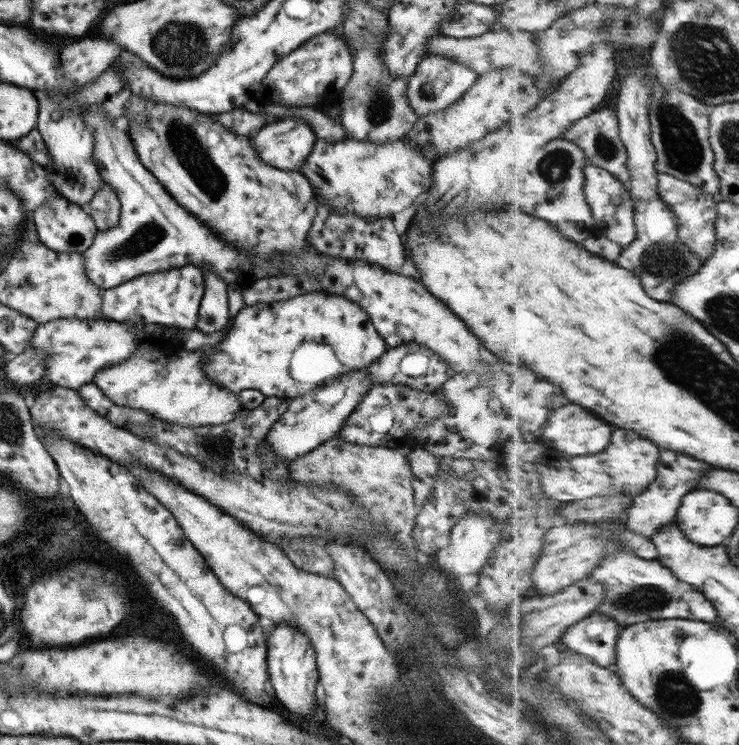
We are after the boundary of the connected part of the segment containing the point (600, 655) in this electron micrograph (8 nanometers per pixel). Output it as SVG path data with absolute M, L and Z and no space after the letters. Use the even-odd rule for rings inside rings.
M593 614L567 628L562 642L577 654L588 656L595 664L614 668L618 638L623 628L614 618Z

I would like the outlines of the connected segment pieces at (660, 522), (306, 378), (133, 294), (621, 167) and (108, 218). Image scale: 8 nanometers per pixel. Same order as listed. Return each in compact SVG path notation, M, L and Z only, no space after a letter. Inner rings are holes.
M663 450L663 460L659 462L658 478L651 483L647 490L633 498L633 504L625 512L623 521L629 530L635 534L652 538L660 528L676 522L679 514L679 508L683 502L683 497L691 491L695 491L697 482L711 468L707 462L695 460L691 456L685 456L681 452L669 452Z
M308 293L265 306L257 304L245 308L244 305L235 316L230 317L227 327L229 330L225 332L223 340L215 344L215 348L198 350L202 354L204 376L213 384L235 394L241 390L251 389L258 390L265 396L299 397L317 390L322 384L331 384L335 378L350 370L363 369L387 350L383 338L371 324L369 316L351 300L333 294L323 296L323 294ZM300 344L303 344L303 368L299 366L299 380L293 380L289 366L291 366L293 350Z
M185 265L165 271L137 276L117 287L100 292L102 318L133 324L159 324L180 329L193 329L203 296L203 275L199 267Z
M599 109L599 112L592 112L591 115L578 120L575 125L569 127L561 138L578 144L586 152L589 164L612 172L619 180L624 182L627 188L632 186L628 150L620 137L620 122L616 110Z
M104 182L87 204L86 211L93 221L97 234L118 223L119 201L112 188Z

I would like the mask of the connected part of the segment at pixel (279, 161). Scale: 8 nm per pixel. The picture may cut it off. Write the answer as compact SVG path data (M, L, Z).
M290 116L258 128L248 139L265 164L279 170L295 171L317 138L306 122Z

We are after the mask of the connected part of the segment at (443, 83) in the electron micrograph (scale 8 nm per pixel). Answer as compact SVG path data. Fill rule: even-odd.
M425 54L407 79L406 99L418 117L436 110L443 110L453 104L475 83L476 74L460 62L453 62L444 56Z

